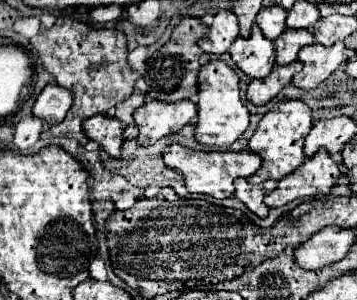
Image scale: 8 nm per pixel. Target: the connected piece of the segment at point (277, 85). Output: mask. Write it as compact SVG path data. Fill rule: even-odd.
M294 61L288 65L276 65L268 77L254 79L248 85L248 91L246 91L248 101L254 105L266 105L270 99L274 99L292 81L292 75L300 69L302 69L300 61Z

